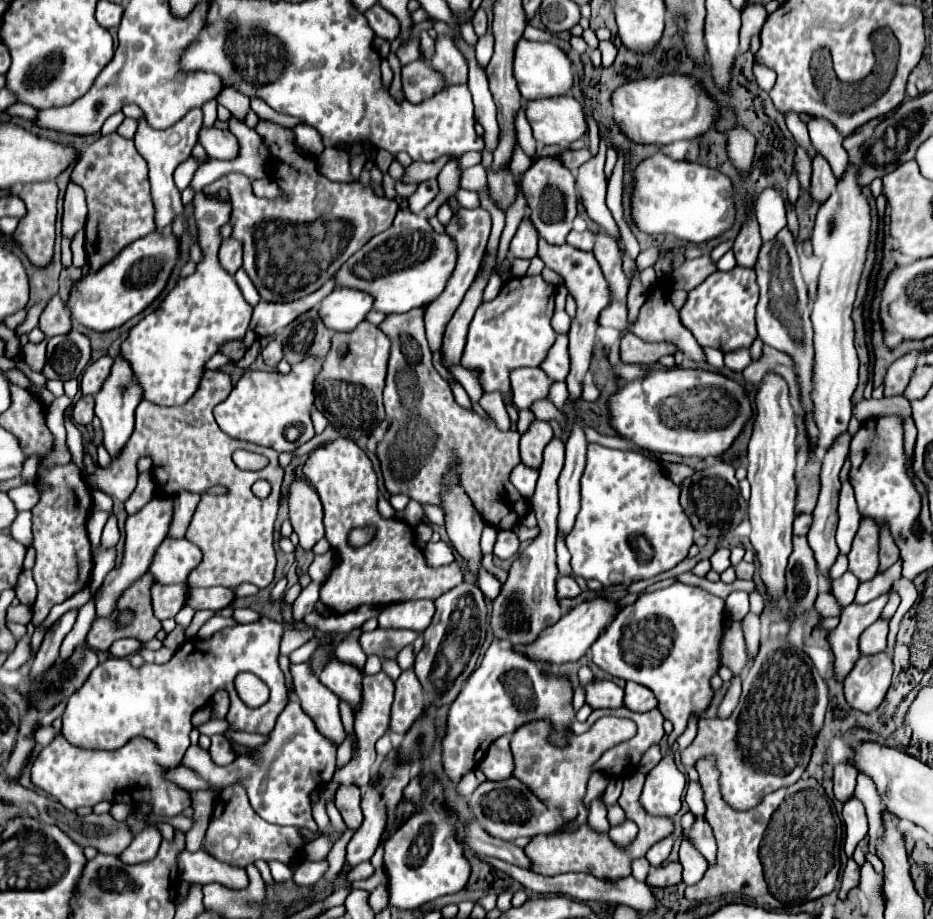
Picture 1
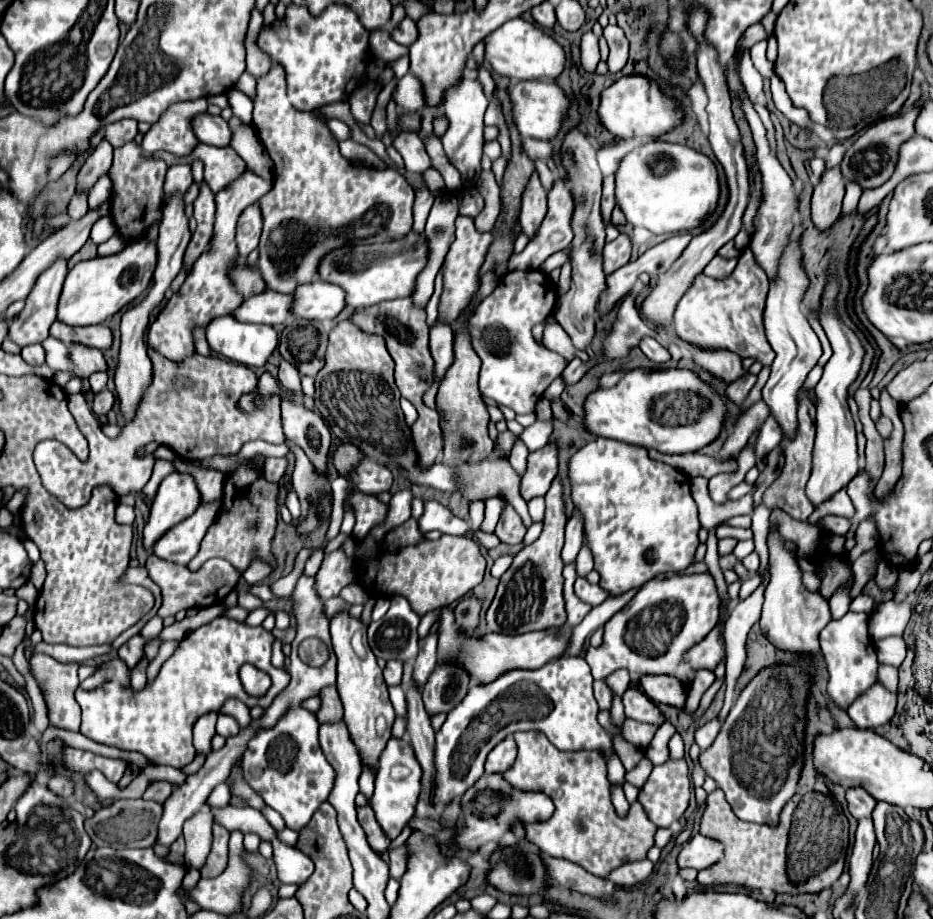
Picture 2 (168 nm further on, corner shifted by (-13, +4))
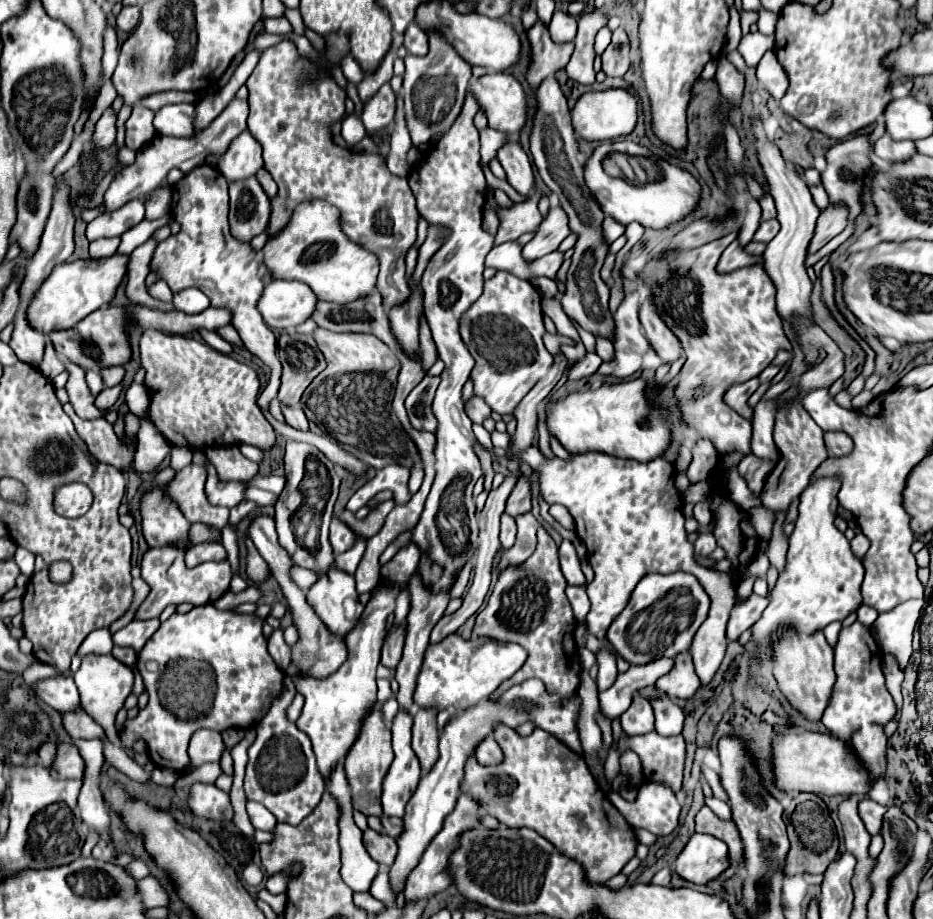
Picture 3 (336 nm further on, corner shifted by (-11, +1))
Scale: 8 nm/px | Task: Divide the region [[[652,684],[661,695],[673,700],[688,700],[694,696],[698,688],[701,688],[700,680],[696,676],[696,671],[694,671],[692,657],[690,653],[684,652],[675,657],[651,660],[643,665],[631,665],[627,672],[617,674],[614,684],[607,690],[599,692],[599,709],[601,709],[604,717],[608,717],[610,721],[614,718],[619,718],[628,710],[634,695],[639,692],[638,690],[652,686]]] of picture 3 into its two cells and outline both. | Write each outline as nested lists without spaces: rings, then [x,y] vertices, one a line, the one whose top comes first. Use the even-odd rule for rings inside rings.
[[[684,652],[675,656],[672,670],[656,680],[653,684],[661,695],[673,700],[688,700],[701,688],[700,680],[694,671],[690,653]]]
[[[675,657],[658,658],[643,665],[631,665],[627,672],[617,674],[614,684],[599,692],[599,709],[604,717],[612,721],[622,716],[638,690],[655,684],[658,678],[672,670],[675,662]]]

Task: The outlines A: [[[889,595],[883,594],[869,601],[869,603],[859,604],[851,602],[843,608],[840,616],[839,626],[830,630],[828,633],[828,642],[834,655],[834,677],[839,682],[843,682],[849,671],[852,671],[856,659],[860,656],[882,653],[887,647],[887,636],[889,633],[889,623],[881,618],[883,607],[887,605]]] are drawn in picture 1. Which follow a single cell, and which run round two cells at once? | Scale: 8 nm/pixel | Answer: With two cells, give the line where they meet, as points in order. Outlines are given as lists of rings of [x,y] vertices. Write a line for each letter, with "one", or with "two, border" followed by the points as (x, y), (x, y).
A: two, border (880, 618), (873, 622), (858, 638), (858, 651), (860, 655)

